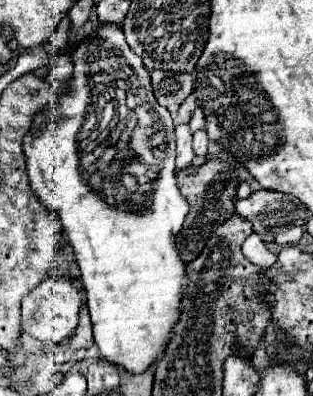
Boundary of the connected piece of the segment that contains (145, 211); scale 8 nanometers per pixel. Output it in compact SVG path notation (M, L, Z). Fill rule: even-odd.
M100 27L96 37L82 41L70 55L74 61L74 77L68 87L72 91L58 97L60 107L54 113L54 119L48 117L50 113L40 113L34 117L32 131L24 141L28 177L34 193L62 219L62 229L82 271L82 283L86 287L88 309L94 325L94 341L100 349L100 357L122 371L140 375L164 355L164 349L172 337L172 329L180 319L180 305L184 299L184 289L188 287L186 263L176 249L176 235L180 233L184 217L188 215L188 201L176 185L174 125L168 109L158 105L154 99L150 73L142 65L142 59L128 47L120 27ZM110 103L114 105L114 111L118 111L122 105L128 105L130 111L150 111L154 113L154 119L162 121L168 145L164 149L166 157L156 181L146 177L136 179L126 171L128 155L124 155L124 147L112 145L94 163L84 163L82 151L78 149L78 137L90 135L94 125L88 125L88 121L94 119L98 125L98 111L104 111Z

